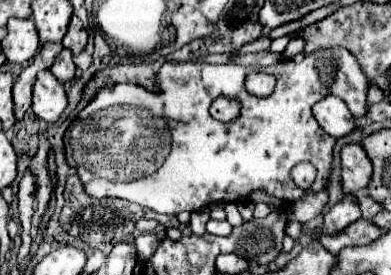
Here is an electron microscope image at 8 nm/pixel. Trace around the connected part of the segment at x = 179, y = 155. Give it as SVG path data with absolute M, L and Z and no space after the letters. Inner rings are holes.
M343 48L319 50L305 56L301 62L281 60L275 66L263 68L263 72L277 78L275 92L269 98L249 96L243 86L249 68L239 64L213 66L203 62L165 62L155 80L153 100L151 90L137 84L111 84L105 94L103 88L99 88L97 96L79 112L79 118L87 118L91 110L107 110L107 106L143 106L143 110L151 110L151 114L159 114L159 118L167 122L167 130L171 130L171 152L163 158L163 166L159 166L155 174L147 174L147 178L131 178L131 182L107 182L107 178L99 178L99 174L91 174L91 170L79 166L77 176L87 194L93 198L125 198L167 216L197 212L213 202L241 202L257 188L263 188L267 194L283 202L293 202L305 194L289 174L299 162L311 162L317 168L317 178L311 184L311 190L323 190L332 170L335 139L317 126L311 106L327 94L335 94L345 100L357 118L367 114L369 82L357 58ZM319 60L331 60L337 64L331 86L325 86L319 80ZM217 96L239 98L243 104L241 116L227 124L213 120L209 106Z

